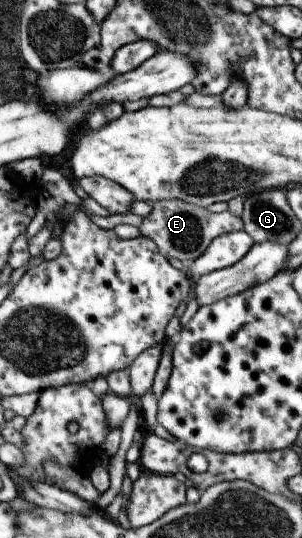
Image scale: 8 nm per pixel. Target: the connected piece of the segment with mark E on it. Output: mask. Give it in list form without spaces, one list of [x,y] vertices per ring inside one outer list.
[[[178,199],[148,203],[151,211],[147,217],[143,217],[143,222],[139,224],[139,233],[153,240],[162,256],[167,259],[179,259],[185,266],[201,257],[216,237],[241,231],[244,226],[241,216],[234,216],[228,211],[213,213],[208,209]]]

